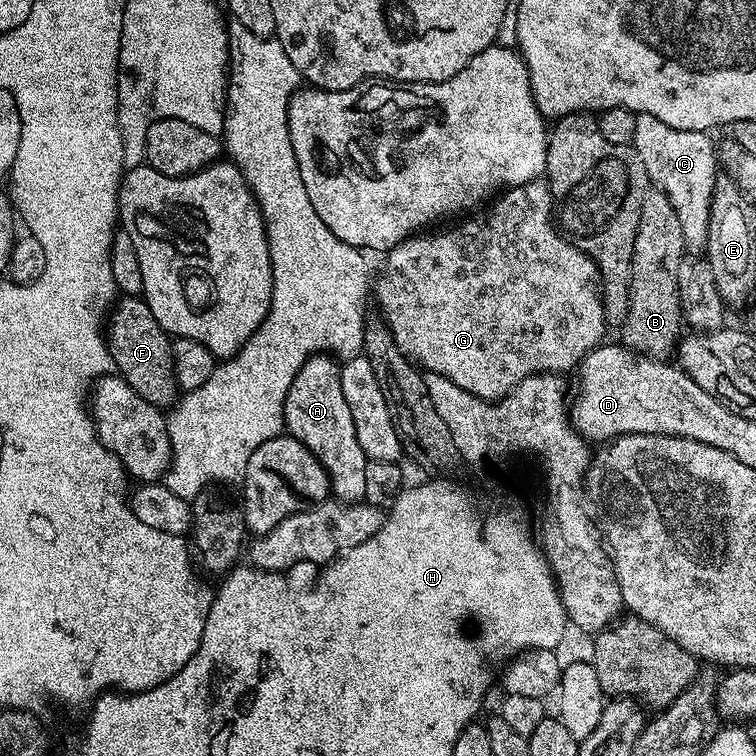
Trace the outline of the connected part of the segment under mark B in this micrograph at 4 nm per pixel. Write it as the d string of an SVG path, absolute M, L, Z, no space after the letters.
M649 187L642 202L642 218L638 222L638 234L634 238L632 277L628 283L628 315L624 318L622 343L653 358L673 355L681 339L682 325L681 290L678 274L686 254L682 225L670 198L659 188Z

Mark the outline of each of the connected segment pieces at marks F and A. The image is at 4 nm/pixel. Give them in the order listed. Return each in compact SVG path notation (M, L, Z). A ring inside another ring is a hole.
M123 295L115 303L106 322L106 339L113 367L144 401L159 408L171 407L177 401L180 387L176 383L171 337L162 331L141 297Z
M314 354L298 370L284 403L284 427L287 435L293 436L299 444L310 450L314 458L323 466L328 475L331 495L341 502L360 502L366 494L366 466L370 463L368 455L358 446L358 434L354 434L354 420L350 418L350 406L342 398L340 385L340 364L331 355Z

